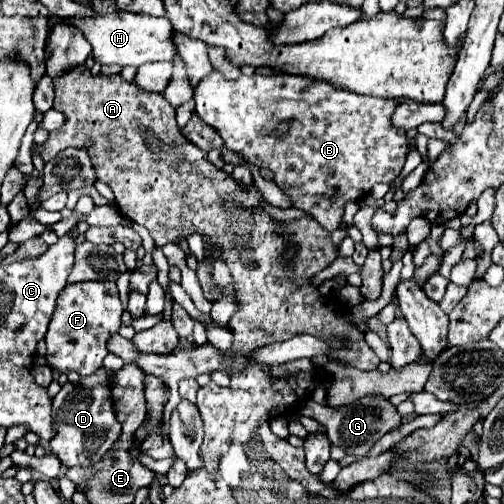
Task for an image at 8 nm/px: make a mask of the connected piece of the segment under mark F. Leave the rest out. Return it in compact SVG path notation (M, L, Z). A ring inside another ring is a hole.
M82 281L66 285L58 297L58 305L46 333L46 359L50 367L60 373L76 371L78 375L92 375L102 367L104 357L108 355L106 341L110 331L120 329L120 317L122 301L114 281Z

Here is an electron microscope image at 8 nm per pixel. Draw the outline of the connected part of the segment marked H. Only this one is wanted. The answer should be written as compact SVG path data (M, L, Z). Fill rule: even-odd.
M110 13L110 15L94 15L94 17L78 17L78 19L58 19L50 17L54 23L72 23L76 25L94 49L94 59L102 65L118 63L122 67L132 65L140 67L144 63L154 61L172 61L176 55L176 45L172 41L172 25L166 17L150 17L150 15L134 15L134 13Z

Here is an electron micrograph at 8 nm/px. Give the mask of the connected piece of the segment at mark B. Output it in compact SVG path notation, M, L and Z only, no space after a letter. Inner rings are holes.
M212 71L198 83L194 101L200 119L220 133L230 151L240 155L250 165L270 169L274 173L272 181L290 197L292 207L306 211L330 233L340 227L344 205L348 201L362 201L362 197L366 197L376 183L392 183L400 175L406 155L416 149L406 131L392 125L392 113L398 105L396 99L356 95L304 75L256 73L250 77L242 75L236 81L226 81L218 71ZM280 123L290 123L290 127L278 137L276 129Z

